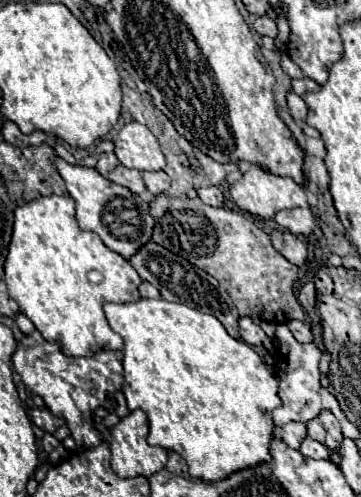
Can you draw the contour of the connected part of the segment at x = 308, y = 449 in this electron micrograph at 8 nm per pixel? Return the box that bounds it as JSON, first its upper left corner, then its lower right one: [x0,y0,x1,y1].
[300,438,330,460]

